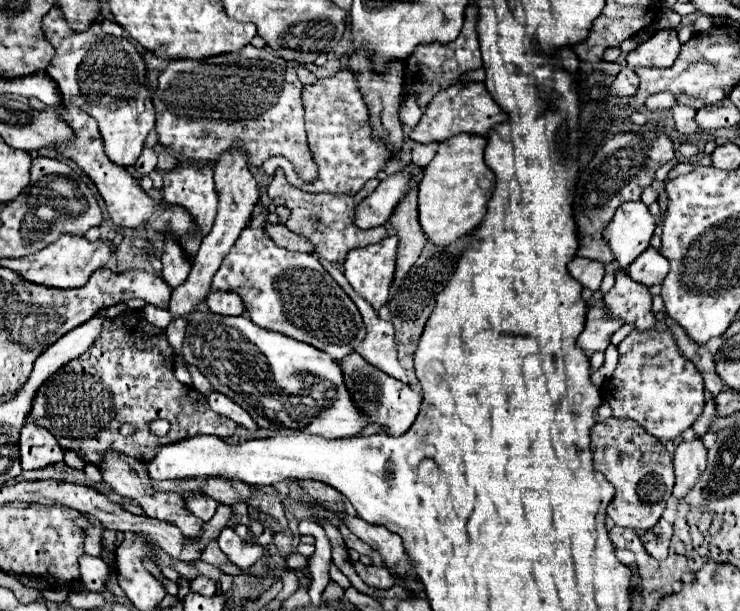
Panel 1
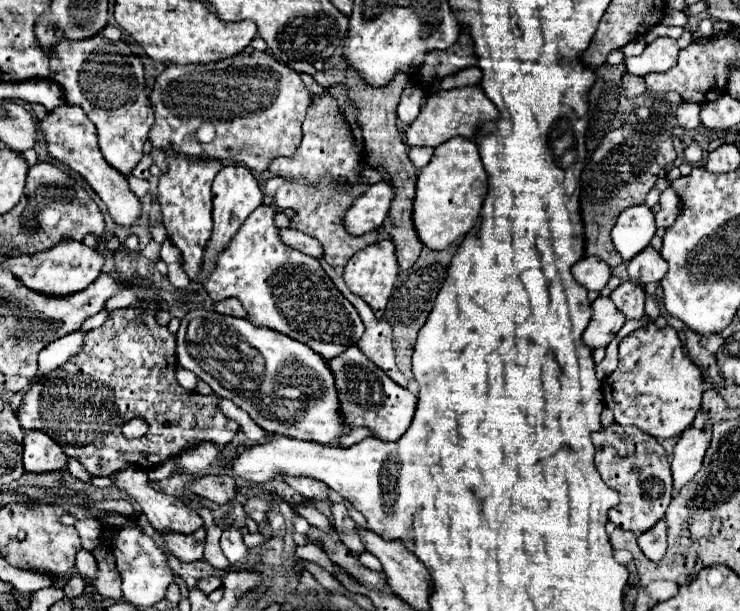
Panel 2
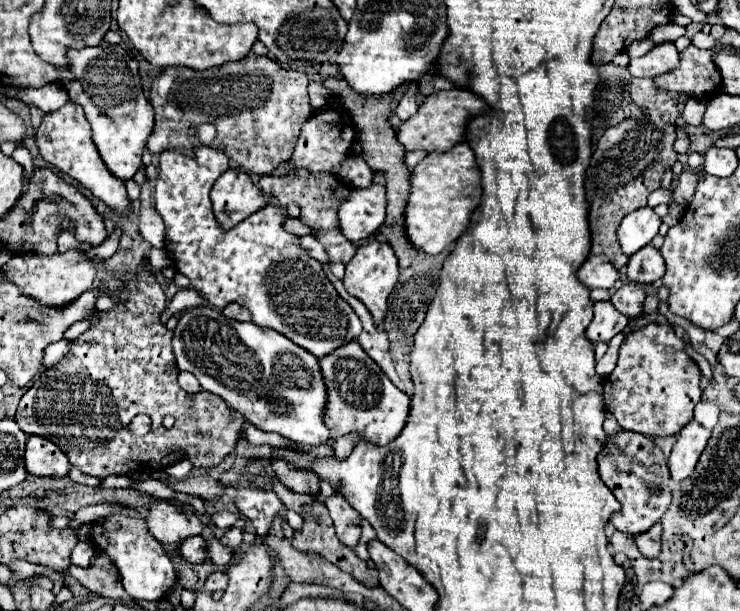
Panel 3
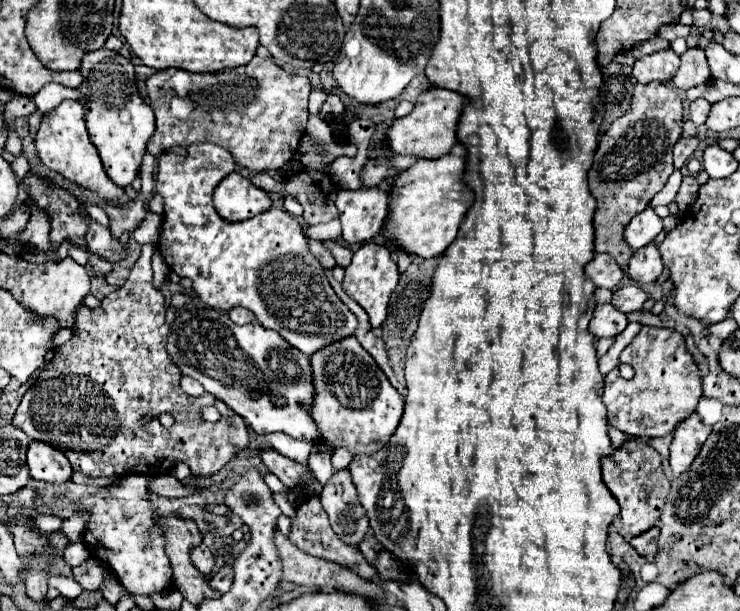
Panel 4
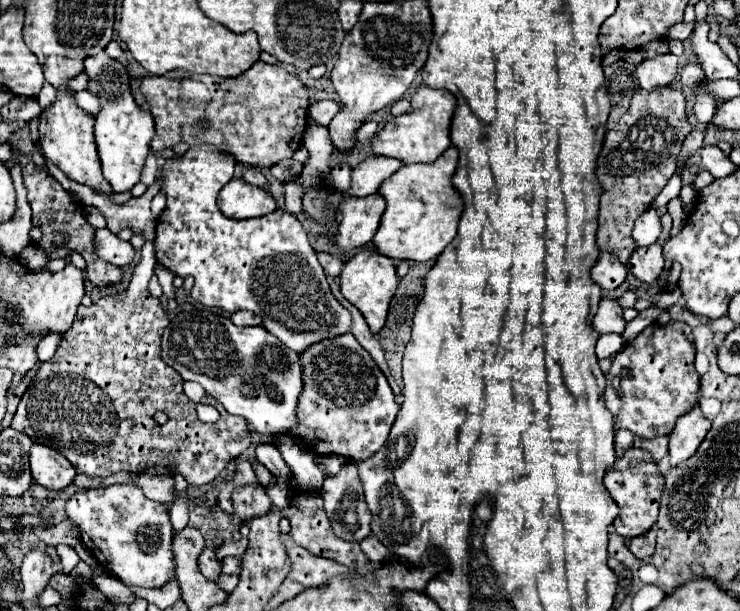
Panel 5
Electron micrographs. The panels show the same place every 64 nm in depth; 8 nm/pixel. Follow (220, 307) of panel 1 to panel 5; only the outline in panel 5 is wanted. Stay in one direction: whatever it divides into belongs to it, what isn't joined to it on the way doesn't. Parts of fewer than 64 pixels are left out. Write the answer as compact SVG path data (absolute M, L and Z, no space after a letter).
M236 312L232 314L232 322L236 326L260 326L262 318L258 318L254 312Z

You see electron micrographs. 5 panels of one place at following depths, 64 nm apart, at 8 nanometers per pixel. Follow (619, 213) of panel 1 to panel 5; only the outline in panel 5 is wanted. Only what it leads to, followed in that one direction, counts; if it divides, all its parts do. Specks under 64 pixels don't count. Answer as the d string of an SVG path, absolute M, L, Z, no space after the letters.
M648 208L648 210L636 220L632 236L634 236L634 240L636 240L638 246L650 246L650 244L654 244L654 242L658 240L660 232L662 232L662 224L660 224L658 212L656 212L654 208Z

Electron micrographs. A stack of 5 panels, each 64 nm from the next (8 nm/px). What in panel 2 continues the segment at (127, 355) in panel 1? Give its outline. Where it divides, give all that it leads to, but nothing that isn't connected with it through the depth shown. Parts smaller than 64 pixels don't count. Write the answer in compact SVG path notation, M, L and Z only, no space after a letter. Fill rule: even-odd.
M142 298L138 306L112 310L100 328L86 332L84 346L76 356L54 372L44 374L30 386L18 408L20 426L24 430L42 430L52 436L52 440L62 446L66 456L76 458L92 476L110 476L128 468L128 464L140 470L152 470L170 456L178 456L200 442L212 442L220 450L230 444L240 426L224 416L224 412L218 408L220 396L188 392L176 382L176 338L168 328L156 322L158 310L160 298ZM138 416L150 424L148 436L126 440L122 436L122 426Z

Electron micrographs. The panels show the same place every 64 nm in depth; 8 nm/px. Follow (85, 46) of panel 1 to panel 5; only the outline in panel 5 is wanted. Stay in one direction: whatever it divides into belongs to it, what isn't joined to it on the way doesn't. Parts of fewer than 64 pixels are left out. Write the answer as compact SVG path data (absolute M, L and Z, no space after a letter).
M106 52L90 56L86 62L86 74L90 78L88 90L102 102L102 112L96 116L94 136L102 162L102 174L110 182L114 192L128 192L140 182L146 156L150 154L150 142L154 136L154 120L148 112L142 112L130 92L130 76L126 68L112 60Z

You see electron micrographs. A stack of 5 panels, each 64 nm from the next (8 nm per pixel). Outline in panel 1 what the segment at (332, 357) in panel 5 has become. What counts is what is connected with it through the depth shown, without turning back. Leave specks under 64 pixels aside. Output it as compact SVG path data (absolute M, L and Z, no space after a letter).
M352 352L346 358L338 360L338 364L342 368L344 384L346 384L348 392L350 392L350 396L352 396L352 402L360 408L360 412L364 412L368 416L370 424L378 424L378 426L386 428L388 436L400 436L412 426L414 418L418 416L422 396L412 392L408 384L404 384L404 382L400 382L396 378L390 378L388 374L380 372L378 368L368 364L356 352Z

